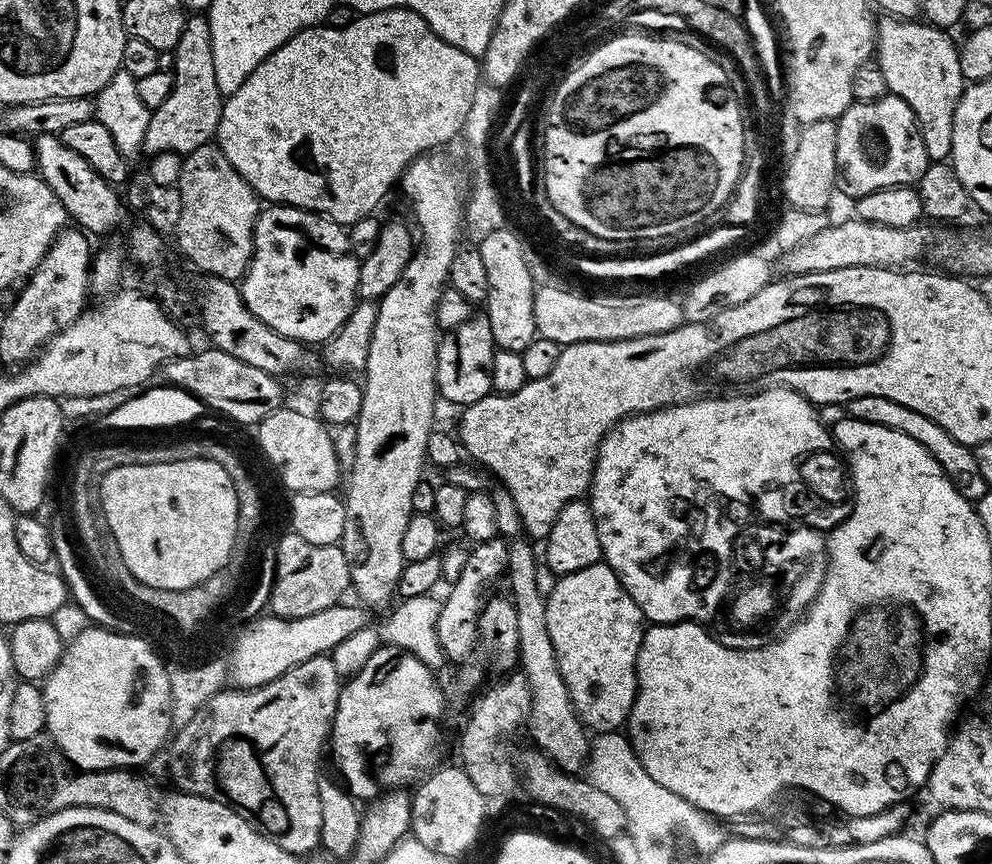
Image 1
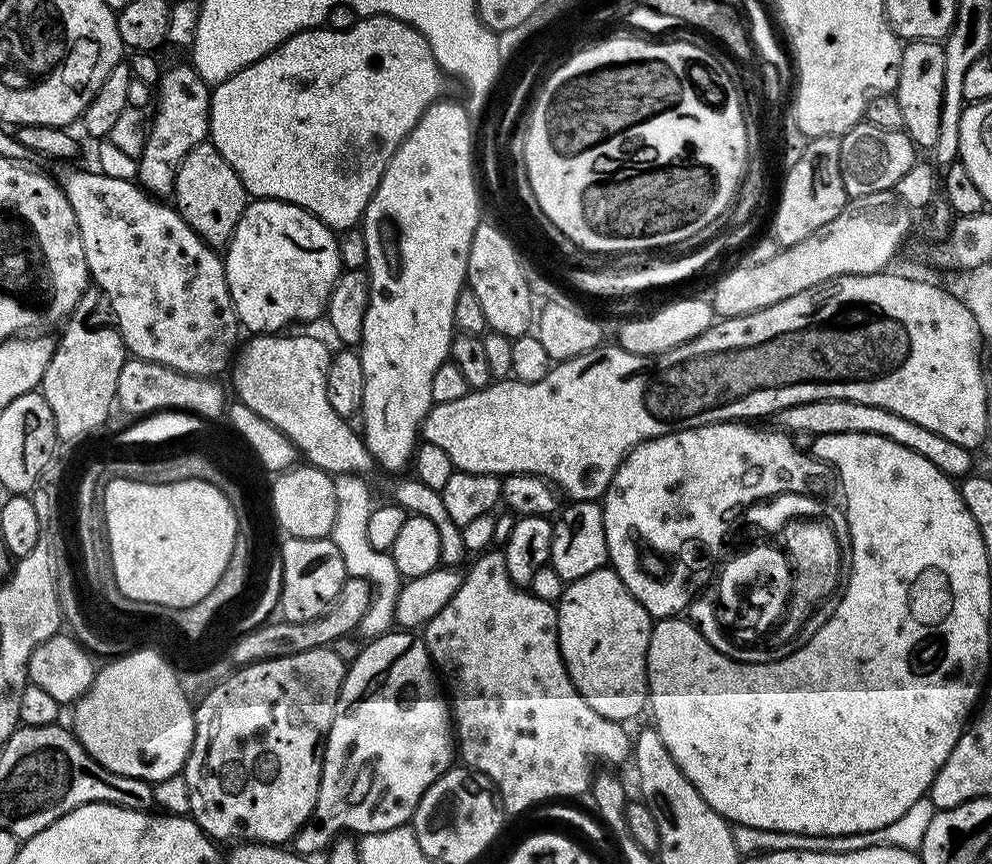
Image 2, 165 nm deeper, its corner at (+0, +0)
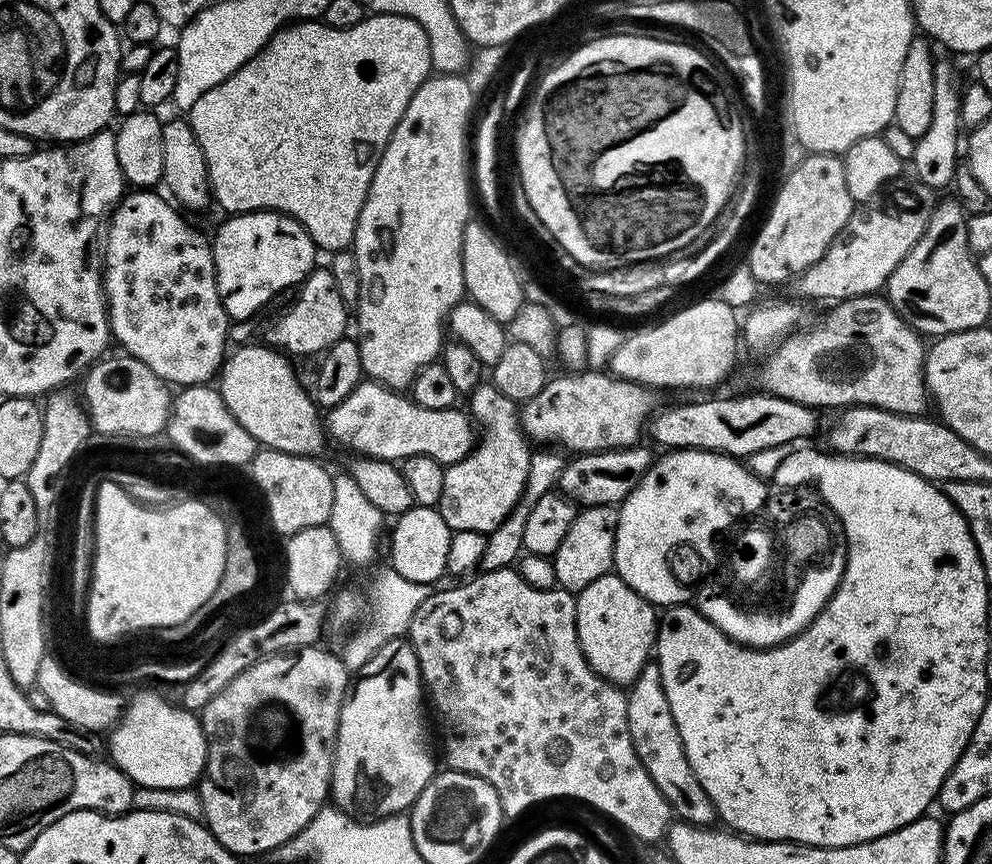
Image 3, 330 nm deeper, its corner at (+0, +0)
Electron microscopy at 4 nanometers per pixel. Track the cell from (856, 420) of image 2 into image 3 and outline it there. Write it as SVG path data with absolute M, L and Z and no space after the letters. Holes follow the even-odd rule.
M755 390L749 396L722 396L718 400L696 400L693 404L676 404L655 413L650 420L650 436L665 449L697 448L722 452L725 456L747 458L770 446L804 442L816 432L817 409L781 396Z

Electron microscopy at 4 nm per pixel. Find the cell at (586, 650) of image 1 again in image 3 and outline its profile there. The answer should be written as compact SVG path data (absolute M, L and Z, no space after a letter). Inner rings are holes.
M615 574L594 578L590 586L575 593L575 598L578 642L586 662L603 680L630 686L653 655L658 627L657 609Z

